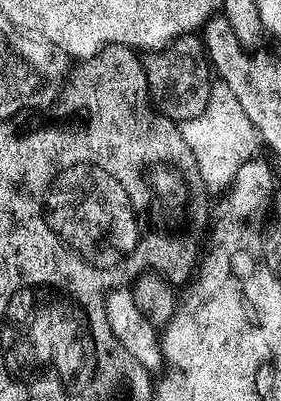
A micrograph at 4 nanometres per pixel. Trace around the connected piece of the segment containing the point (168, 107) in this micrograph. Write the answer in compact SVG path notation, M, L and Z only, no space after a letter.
M184 34L181 38L175 38L169 46L151 51L143 59L143 64L148 94L161 114L177 124L194 120L194 116L202 116L206 100L210 100L210 88L214 81L214 71L208 61L208 51L204 49L203 37Z

